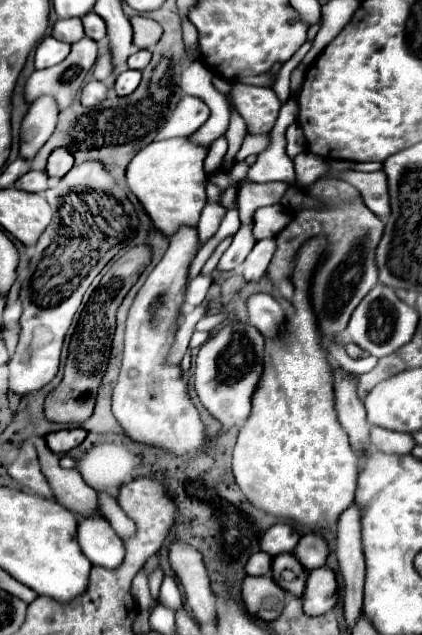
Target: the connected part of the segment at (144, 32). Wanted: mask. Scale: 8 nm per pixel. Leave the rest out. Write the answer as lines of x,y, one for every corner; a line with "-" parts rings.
133,17
131,19
133,25
133,43
139,49
151,49
159,39
161,39
161,25
153,19
147,17

